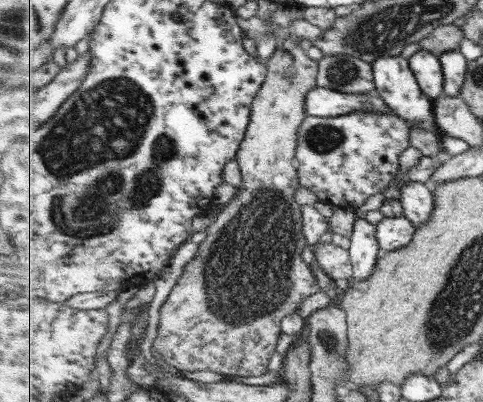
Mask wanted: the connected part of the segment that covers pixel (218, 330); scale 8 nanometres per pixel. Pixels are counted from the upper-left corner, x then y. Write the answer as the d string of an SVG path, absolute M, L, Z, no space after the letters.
M288 33L284 43L279 43L279 47L271 59L266 61L268 74L266 75L266 83L262 85L262 89L254 99L254 105L251 112L251 125L247 129L247 137L243 140L238 151L238 165L243 188L238 189L237 199L231 203L222 206L210 218L210 224L207 226L207 236L199 244L197 254L183 268L182 275L179 277L178 283L172 288L166 301L161 306L159 313L160 319L157 326L157 335L153 342L154 353L160 353L167 364L172 365L177 370L186 371L215 371L235 377L253 377L265 375L271 355L277 347L277 341L282 333L282 319L284 317L298 313L300 308L307 301L308 297L315 295L321 287L317 283L317 279L313 271L307 266L307 263L301 258L301 253L308 245L308 241L304 236L304 223L302 222L302 205L296 201L298 189L302 186L298 176L297 153L299 130L302 127L303 120L306 118L306 97L307 94L318 86L319 61L313 61L307 57L307 45L292 33Z

